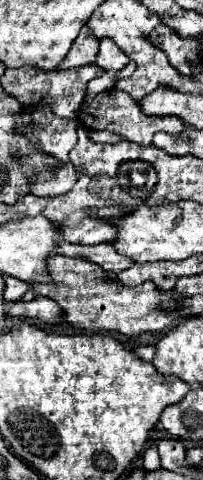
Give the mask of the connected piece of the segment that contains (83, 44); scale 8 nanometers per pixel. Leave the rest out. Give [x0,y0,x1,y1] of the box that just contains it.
[56,26,98,70]

